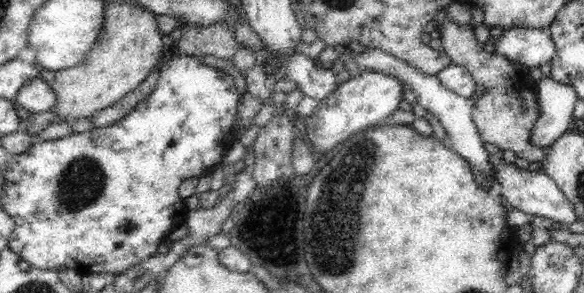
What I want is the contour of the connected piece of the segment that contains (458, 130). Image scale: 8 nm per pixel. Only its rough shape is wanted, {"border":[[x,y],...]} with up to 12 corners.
{"border":[[376,48],[352,58],[361,70],[404,80],[416,101],[445,128],[448,146],[482,172],[498,193],[490,153],[469,97],[437,75]]}

